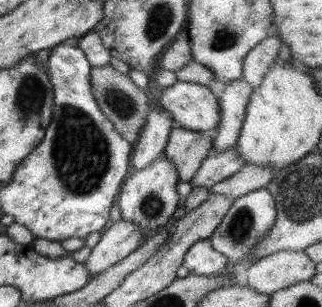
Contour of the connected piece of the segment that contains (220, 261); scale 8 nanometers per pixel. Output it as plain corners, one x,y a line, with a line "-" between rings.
208,239
194,242
184,256
184,265
189,274
201,276
231,275
231,284
235,283
234,274
226,272
228,258
217,252

